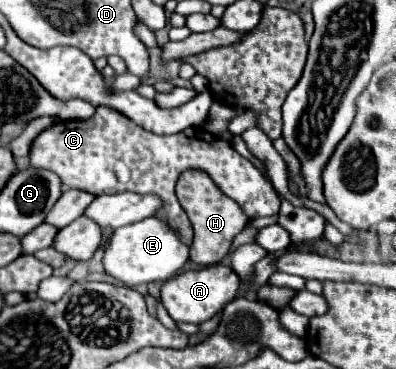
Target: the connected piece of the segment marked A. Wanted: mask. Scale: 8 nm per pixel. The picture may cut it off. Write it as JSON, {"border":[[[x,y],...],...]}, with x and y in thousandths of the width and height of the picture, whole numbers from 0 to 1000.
{"border":[[[535,715],[535,721],[505,726],[505,732],[460,737],[439,753],[419,759],[409,775],[404,813],[444,873],[510,878],[510,873],[530,867],[535,856],[545,856],[581,813],[596,808],[601,775],[606,775],[606,753],[601,753],[601,743],[591,743],[591,732],[581,721]]]}

